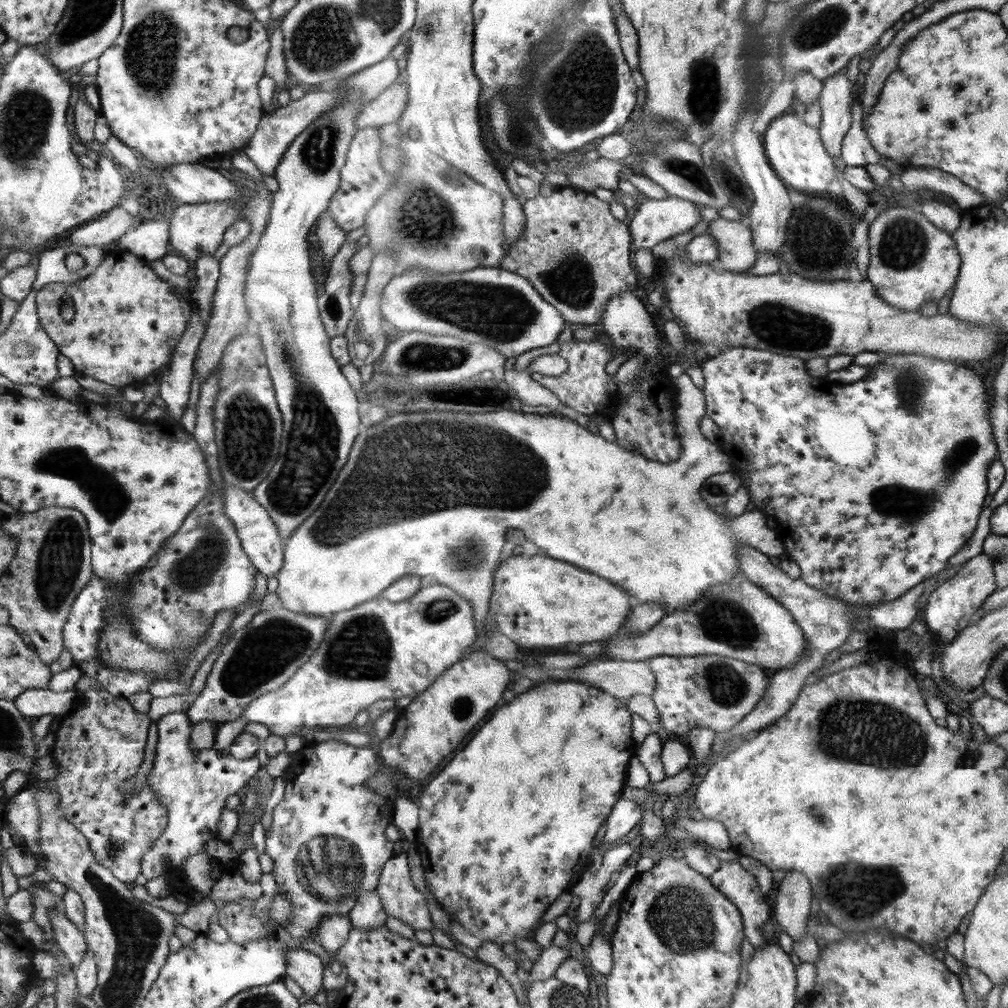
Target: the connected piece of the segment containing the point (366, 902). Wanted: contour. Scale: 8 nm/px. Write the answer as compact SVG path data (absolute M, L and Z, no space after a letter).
M364 891L355 897L348 916L351 926L358 930L370 930L372 927L381 927L387 919L378 891Z

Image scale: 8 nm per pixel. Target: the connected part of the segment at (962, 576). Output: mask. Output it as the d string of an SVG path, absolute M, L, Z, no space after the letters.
M985 553L978 554L954 571L947 582L940 584L926 602L924 622L928 629L940 630L949 626L958 632L968 627L976 619L976 612L988 596L996 591L992 559Z

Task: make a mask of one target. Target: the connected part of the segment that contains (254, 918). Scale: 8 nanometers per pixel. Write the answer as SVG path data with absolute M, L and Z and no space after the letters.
M262 873L259 883L263 888L263 893L258 900L255 900L252 907L242 906L235 901L226 901L226 905L218 908L217 914L215 915L222 928L225 928L231 936L230 941L236 944L258 942L264 939L268 940L268 936L273 935L273 933L269 933L268 929L266 929L265 922L268 922L271 918L269 904L276 894L278 888L277 882L273 873Z

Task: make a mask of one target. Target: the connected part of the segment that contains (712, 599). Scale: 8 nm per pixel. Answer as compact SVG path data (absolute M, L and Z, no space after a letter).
M741 575L735 576L732 583L710 586L708 592L697 598L690 606L666 615L658 622L658 625L645 633L626 637L624 629L621 628L614 636L610 637L610 640L607 640L607 643L608 647L602 655L608 654L616 660L646 661L660 655L689 657L715 654L736 658L736 660L762 668L772 668L772 670L790 667L800 657L803 658L807 649L807 639L788 609L784 608L772 595L764 592L756 584L748 582Z

